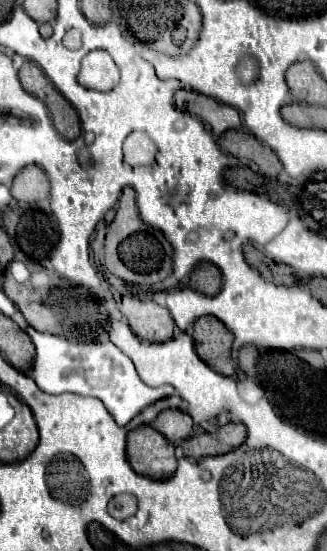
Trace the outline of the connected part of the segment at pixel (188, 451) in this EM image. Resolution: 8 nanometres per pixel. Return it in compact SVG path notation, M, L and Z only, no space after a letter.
M229 422L215 432L205 432L183 442L183 454L187 458L201 458L201 456L215 456L225 454L239 444L243 444L247 432L241 422Z

